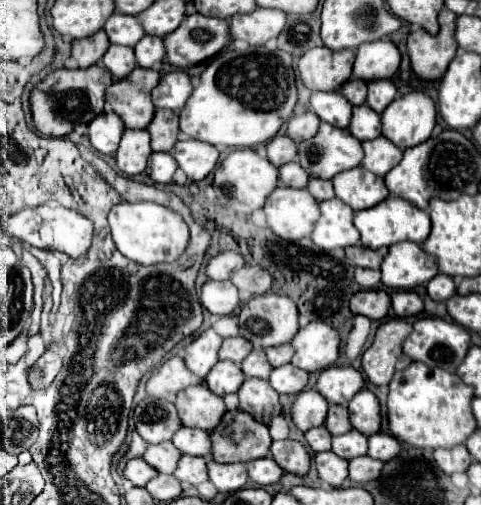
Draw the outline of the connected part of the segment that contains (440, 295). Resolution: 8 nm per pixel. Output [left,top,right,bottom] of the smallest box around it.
[427,274,455,302]

